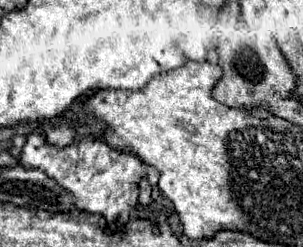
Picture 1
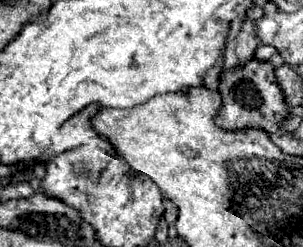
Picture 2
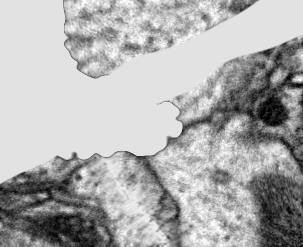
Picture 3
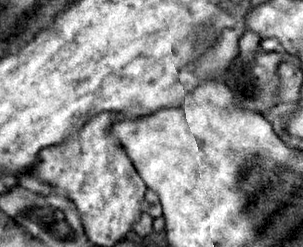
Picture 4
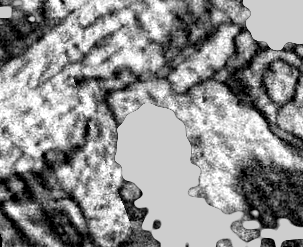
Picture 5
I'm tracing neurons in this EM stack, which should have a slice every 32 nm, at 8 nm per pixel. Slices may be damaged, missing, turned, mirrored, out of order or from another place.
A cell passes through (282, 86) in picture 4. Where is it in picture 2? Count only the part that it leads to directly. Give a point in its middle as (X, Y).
(294, 87)

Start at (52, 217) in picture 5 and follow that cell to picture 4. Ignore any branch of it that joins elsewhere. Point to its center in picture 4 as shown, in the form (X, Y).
(54, 220)

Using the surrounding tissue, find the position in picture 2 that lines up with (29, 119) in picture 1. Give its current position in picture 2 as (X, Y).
(49, 151)

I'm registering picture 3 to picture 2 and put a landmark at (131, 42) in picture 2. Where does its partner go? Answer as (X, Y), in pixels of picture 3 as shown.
(151, 28)

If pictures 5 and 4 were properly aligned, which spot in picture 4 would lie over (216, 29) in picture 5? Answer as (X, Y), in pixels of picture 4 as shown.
(220, 33)

